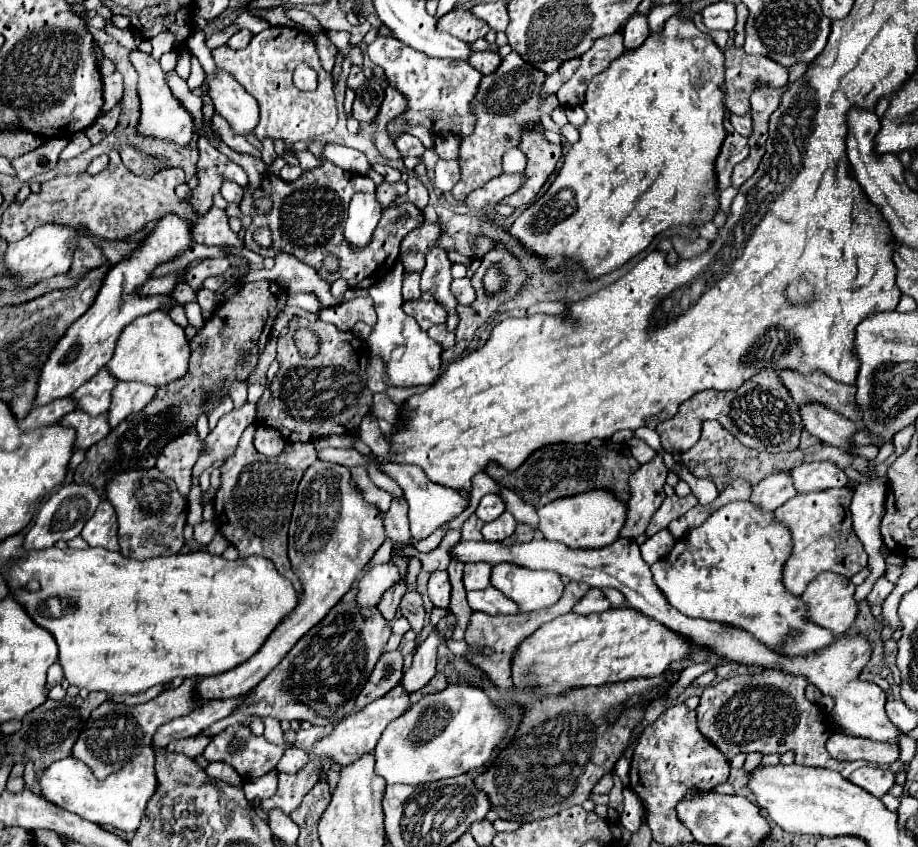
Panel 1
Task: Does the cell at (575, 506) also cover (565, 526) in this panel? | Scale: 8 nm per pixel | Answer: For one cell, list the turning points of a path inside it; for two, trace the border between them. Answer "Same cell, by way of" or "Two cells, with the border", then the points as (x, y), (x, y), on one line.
Same cell, by way of (567, 515)

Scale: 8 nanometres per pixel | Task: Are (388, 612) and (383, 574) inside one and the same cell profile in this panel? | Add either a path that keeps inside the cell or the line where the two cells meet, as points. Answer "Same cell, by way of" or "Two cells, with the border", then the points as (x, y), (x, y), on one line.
Two cells, with the border (378, 606), (380, 604), (380, 601), (382, 600), (382, 595), (390, 587), (394, 587), (396, 583), (400, 583), (402, 581)

